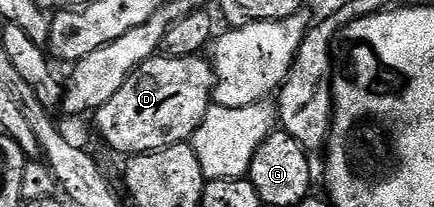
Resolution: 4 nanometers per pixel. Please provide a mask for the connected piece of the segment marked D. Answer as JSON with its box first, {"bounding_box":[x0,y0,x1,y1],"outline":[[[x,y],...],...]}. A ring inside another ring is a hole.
{"bounding_box":[92,55,214,155],"outline":[[[155,55],[150,57],[137,71],[126,78],[124,87],[104,103],[92,117],[102,141],[110,149],[118,153],[133,155],[135,153],[151,153],[169,145],[180,145],[189,142],[197,129],[202,126],[207,111],[212,108],[210,96],[214,93],[214,69],[205,61],[205,56],[172,59]]]}

